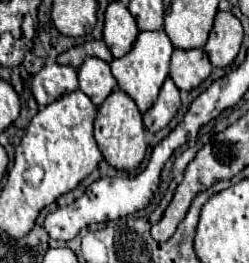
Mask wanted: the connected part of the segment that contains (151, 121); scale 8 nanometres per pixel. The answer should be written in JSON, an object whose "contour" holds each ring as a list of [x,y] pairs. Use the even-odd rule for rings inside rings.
{"contour":[[[168,77],[164,81],[164,85],[160,87],[160,93],[158,93],[156,101],[144,113],[146,129],[152,131],[152,133],[160,131],[162,127],[166,127],[170,123],[170,119],[176,115],[178,109],[180,109],[180,91],[174,85],[174,81]]]}

